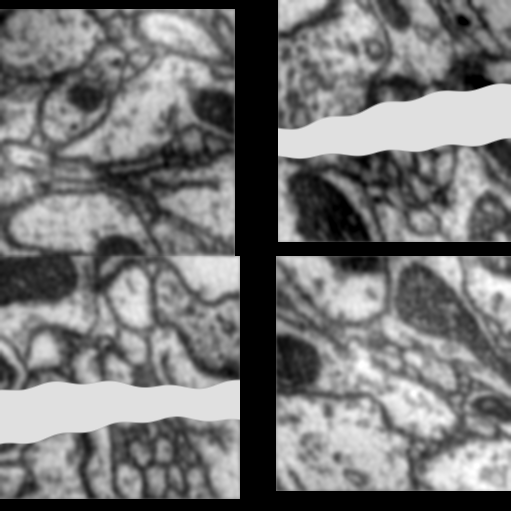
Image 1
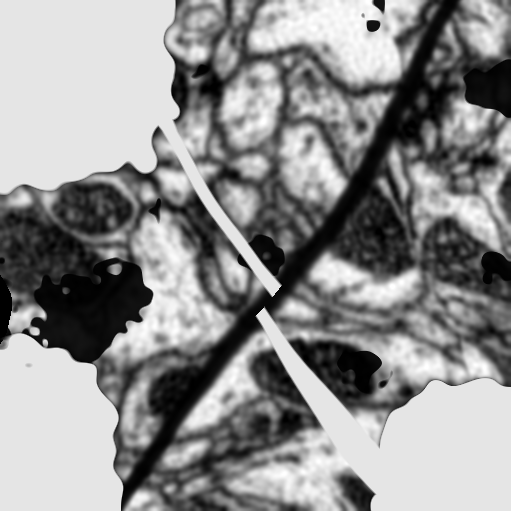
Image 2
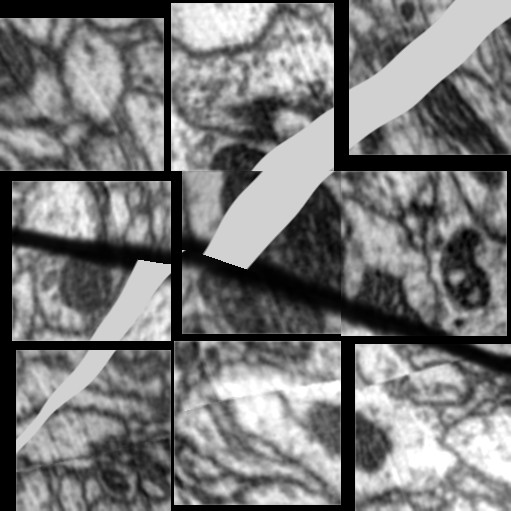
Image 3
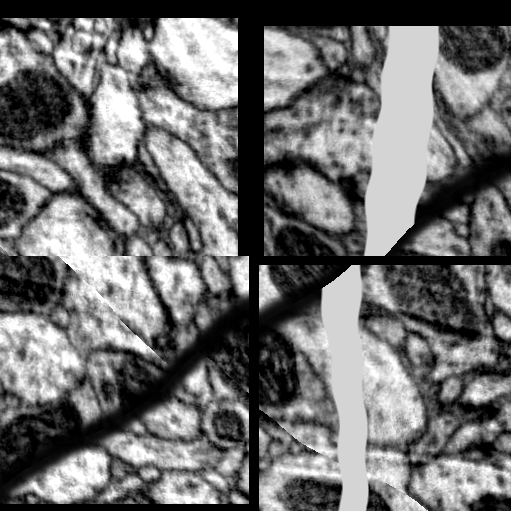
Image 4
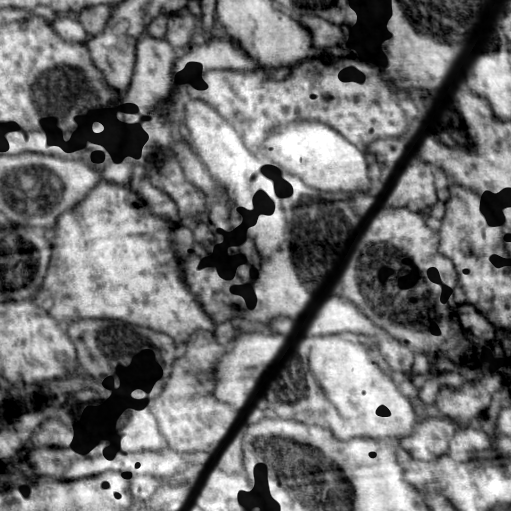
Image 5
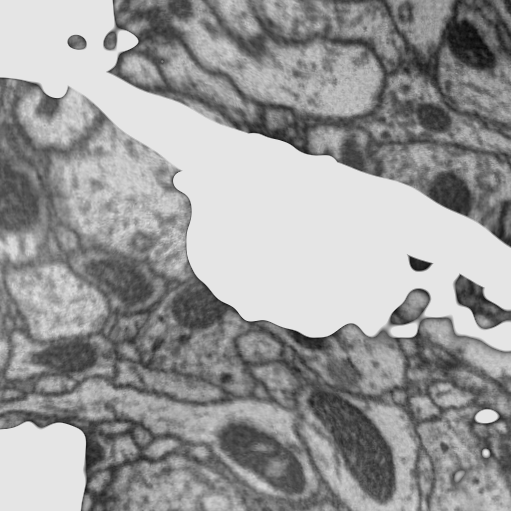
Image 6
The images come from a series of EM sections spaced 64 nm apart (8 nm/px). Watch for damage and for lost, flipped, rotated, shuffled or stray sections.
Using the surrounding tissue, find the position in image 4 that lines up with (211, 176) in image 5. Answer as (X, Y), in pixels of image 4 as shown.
(171, 188)

